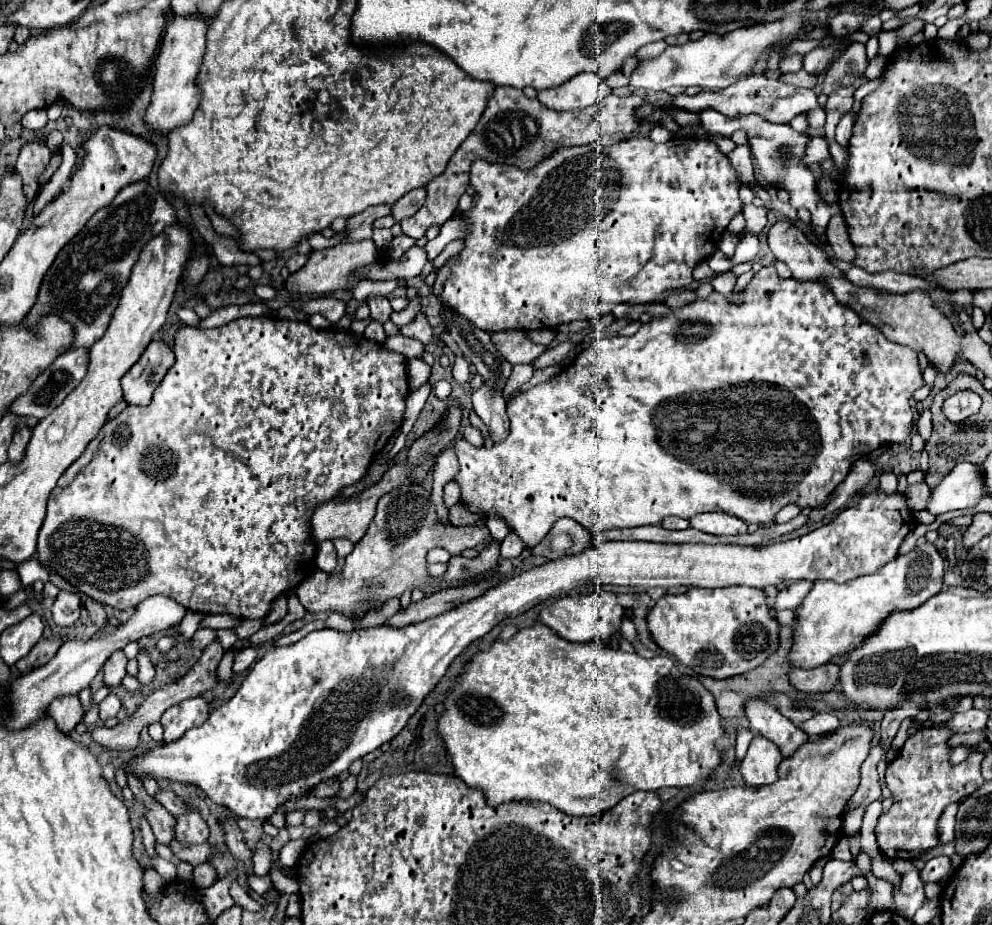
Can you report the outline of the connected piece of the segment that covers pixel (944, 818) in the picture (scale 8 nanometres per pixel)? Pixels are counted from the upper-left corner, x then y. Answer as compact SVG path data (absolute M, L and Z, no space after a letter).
M958 803L950 804L942 813L938 822L938 833L940 834L940 843L951 842L955 838L956 815L958 812Z

